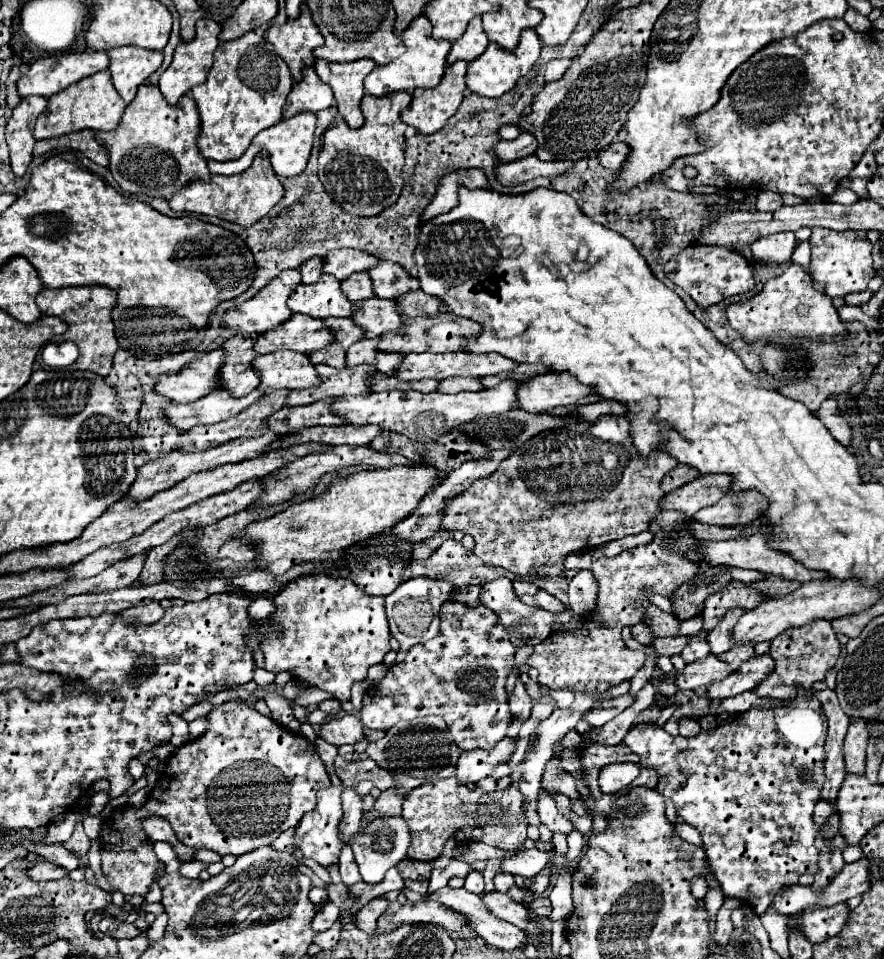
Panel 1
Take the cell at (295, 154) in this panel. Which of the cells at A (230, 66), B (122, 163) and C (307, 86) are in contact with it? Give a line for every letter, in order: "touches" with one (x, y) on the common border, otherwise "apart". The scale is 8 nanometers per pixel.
A: touches (248, 146)
B: touches (207, 167)
C: touches (299, 112)

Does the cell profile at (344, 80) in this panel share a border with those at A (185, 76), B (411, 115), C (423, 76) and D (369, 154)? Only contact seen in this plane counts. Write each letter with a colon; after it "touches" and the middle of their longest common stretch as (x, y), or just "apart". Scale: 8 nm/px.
A: apart
B: apart
C: touches (365, 77)
D: touches (361, 113)

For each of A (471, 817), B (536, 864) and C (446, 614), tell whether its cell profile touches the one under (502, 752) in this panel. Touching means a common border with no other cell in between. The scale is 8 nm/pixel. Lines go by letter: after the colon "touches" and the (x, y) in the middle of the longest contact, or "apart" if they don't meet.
A: touches (459, 781)
B: apart
C: touches (482, 749)

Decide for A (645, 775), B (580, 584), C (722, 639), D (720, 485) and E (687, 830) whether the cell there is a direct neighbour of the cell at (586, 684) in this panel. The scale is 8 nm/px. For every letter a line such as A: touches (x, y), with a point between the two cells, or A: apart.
A: apart
B: touches (596, 593)
C: apart
D: touches (677, 510)
E: apart

